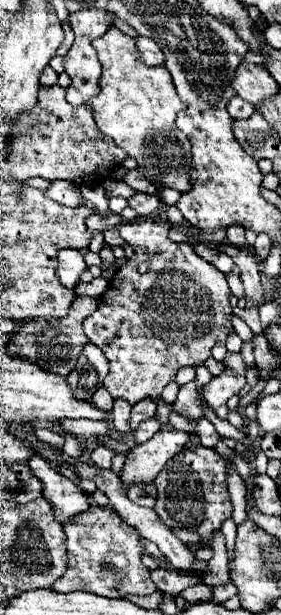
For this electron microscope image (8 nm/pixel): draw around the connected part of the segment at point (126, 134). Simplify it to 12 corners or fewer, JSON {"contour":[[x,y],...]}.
{"contour":[[110,27],[92,41],[98,129],[164,187],[188,191],[186,105],[166,67]]}

